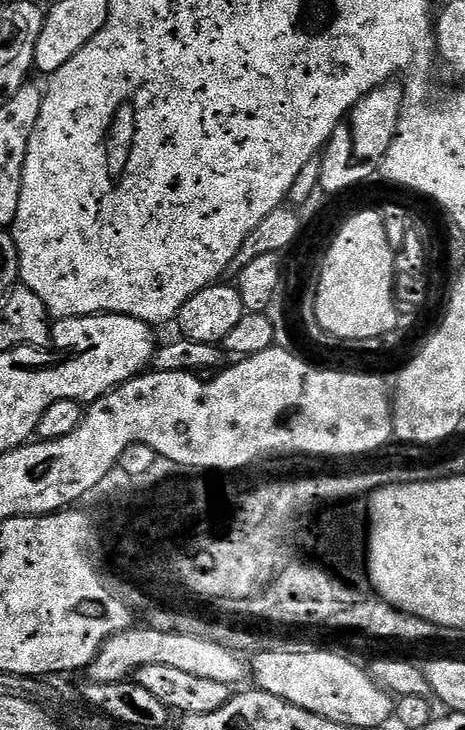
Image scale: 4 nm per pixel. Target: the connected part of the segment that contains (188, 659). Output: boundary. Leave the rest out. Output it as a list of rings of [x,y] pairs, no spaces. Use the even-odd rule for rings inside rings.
[[[133,626],[109,638],[88,665],[86,675],[91,683],[118,683],[127,681],[142,666],[175,666],[198,678],[211,678],[233,686],[240,686],[250,676],[249,665],[239,652],[193,635],[166,633],[145,626]]]

